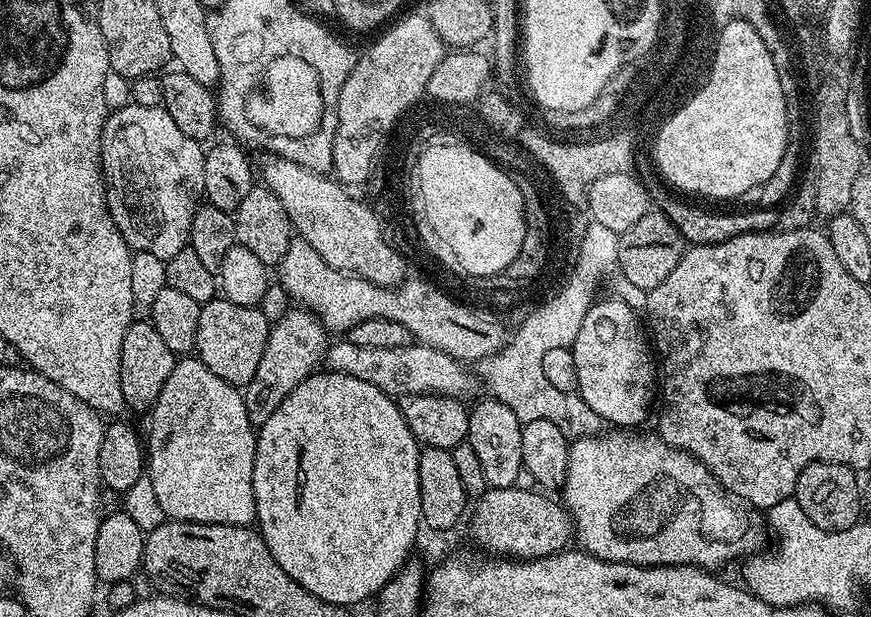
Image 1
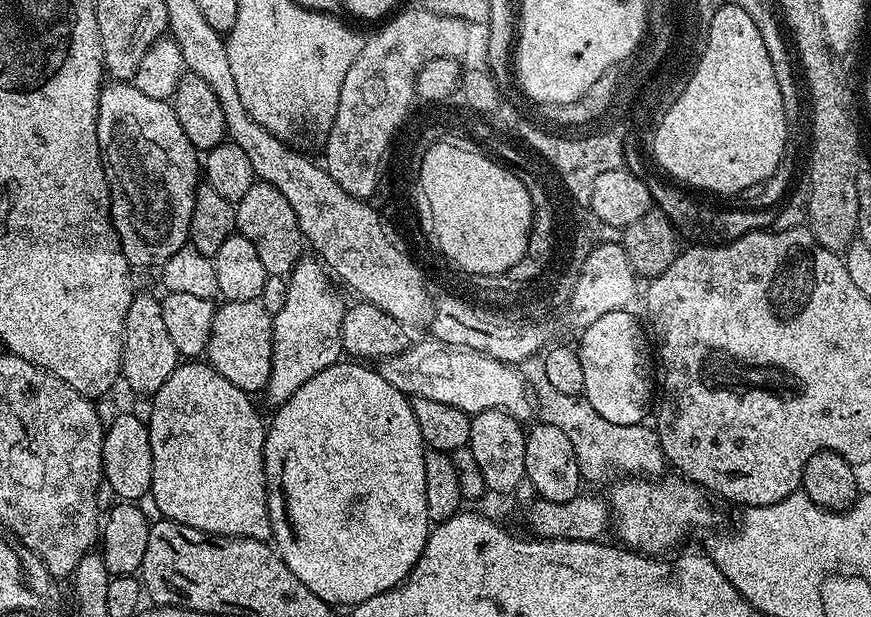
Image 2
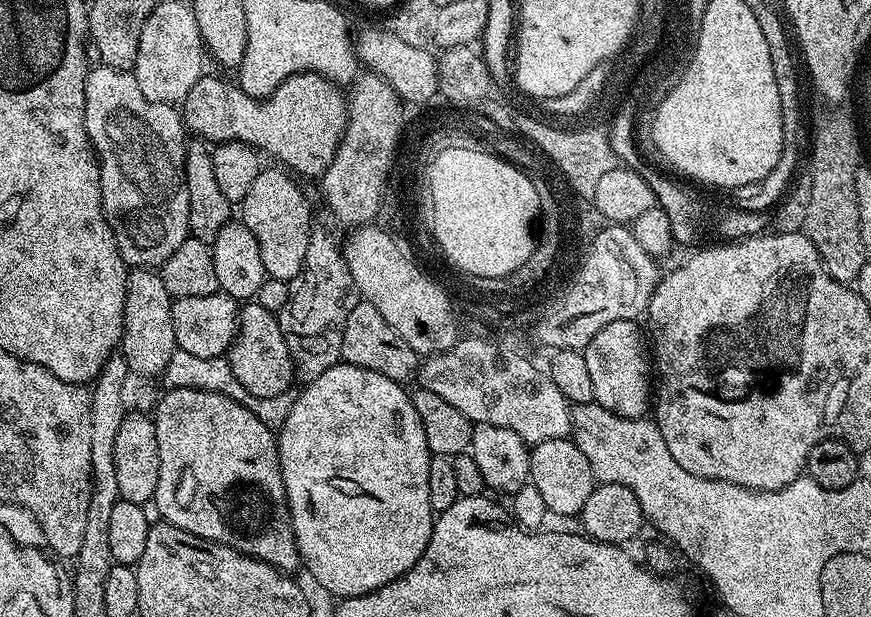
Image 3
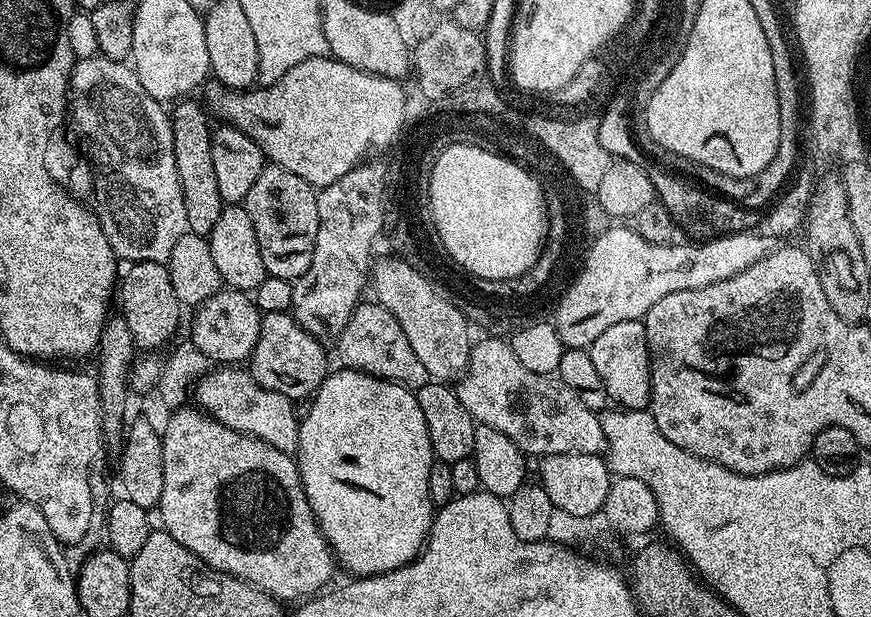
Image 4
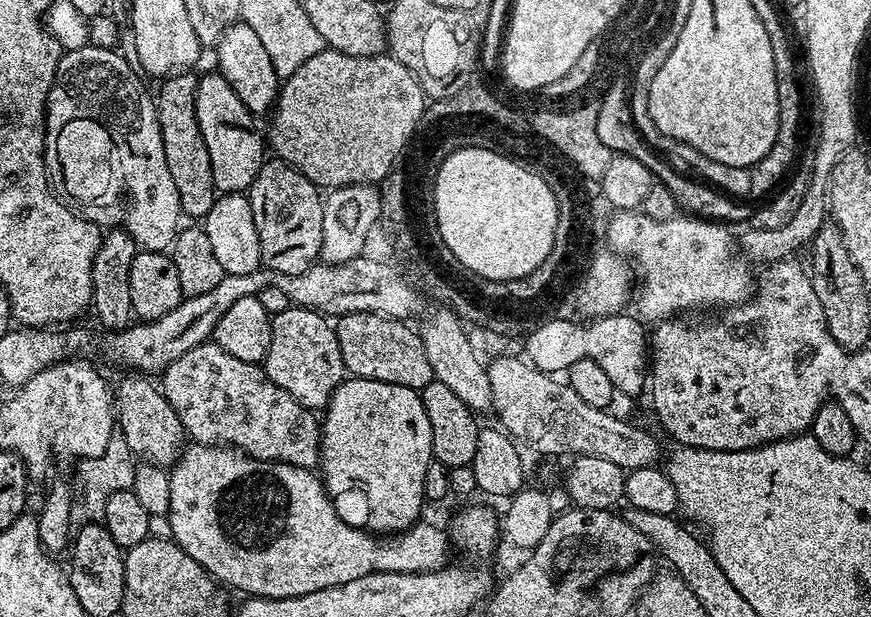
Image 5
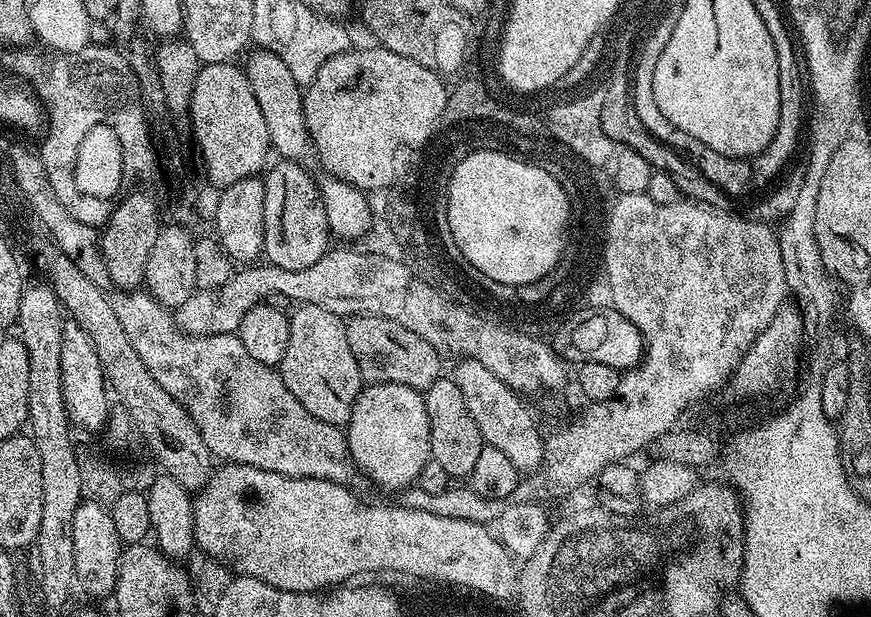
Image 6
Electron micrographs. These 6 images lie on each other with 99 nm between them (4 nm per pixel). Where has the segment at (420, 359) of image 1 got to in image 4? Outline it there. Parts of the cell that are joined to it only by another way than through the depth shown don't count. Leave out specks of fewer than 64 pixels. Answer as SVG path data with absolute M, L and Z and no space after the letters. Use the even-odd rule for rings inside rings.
M478 343L476 356L468 362L468 368L463 376L455 381L454 387L462 406L470 410L477 424L494 426L494 430L502 430L506 438L513 440L521 452L529 457L543 458L554 454L600 454L605 451L604 435L600 425L600 417L591 412L566 385L559 379L543 376L535 372L527 363L518 362L514 351L509 346L497 343Z

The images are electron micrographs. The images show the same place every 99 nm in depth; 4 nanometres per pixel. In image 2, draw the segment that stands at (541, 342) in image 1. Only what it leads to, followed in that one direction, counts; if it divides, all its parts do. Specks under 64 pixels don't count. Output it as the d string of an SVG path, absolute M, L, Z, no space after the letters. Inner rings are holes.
M539 363L527 365L526 379L538 401L539 419L546 424L558 426L566 438L574 446L574 454L580 460L580 474L585 481L604 480L615 472L620 474L660 474L666 468L664 452L660 449L660 440L651 427L644 424L618 426L614 422L606 422L594 406L590 406L583 395L571 396L562 394L550 386L546 378L546 370Z

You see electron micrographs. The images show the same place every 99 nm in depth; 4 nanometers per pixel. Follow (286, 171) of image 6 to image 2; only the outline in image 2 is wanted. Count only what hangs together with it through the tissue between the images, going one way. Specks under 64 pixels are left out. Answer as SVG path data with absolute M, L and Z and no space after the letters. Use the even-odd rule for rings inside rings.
M253 182L250 190L242 194L236 203L236 226L239 235L250 238L254 242L254 250L258 250L258 259L266 266L269 276L287 277L296 269L296 264L306 252L306 241L298 226L298 218L294 218L294 210L290 202L282 198L282 190L263 182Z

